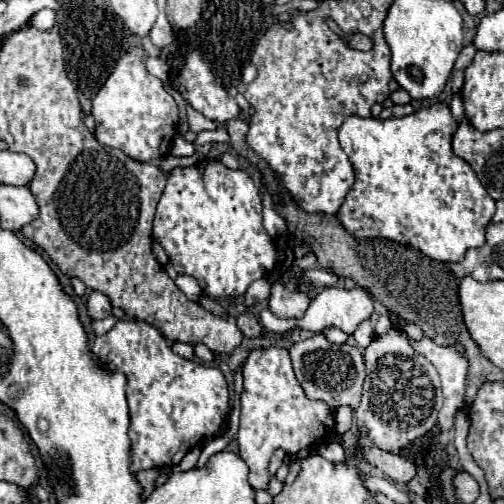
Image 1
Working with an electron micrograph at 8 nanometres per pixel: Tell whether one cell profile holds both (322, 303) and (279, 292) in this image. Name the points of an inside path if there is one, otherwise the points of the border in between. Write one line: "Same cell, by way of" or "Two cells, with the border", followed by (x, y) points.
Two cells, with the border (268, 309), (280, 319), (300, 319), (305, 315), (312, 300)

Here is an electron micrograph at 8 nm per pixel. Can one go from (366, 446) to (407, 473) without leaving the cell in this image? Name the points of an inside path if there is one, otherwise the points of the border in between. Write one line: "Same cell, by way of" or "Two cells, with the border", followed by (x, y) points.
Same cell, by way of (406, 476)

